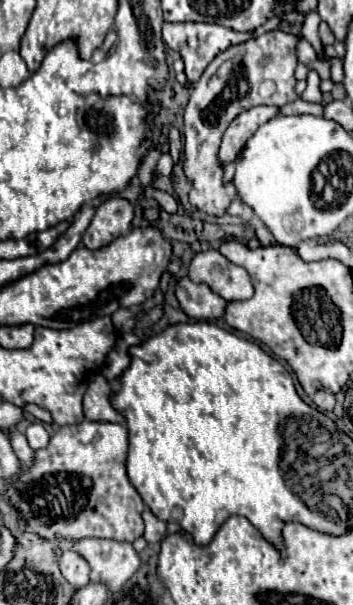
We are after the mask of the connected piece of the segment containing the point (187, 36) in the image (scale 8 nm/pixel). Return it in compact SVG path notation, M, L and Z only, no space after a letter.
M163 24L163 40L171 50L181 54L189 82L197 82L199 76L203 74L203 70L209 66L209 62L217 54L221 54L229 46L241 44L249 38L251 38L251 32L237 32L237 30L231 30L221 24Z

